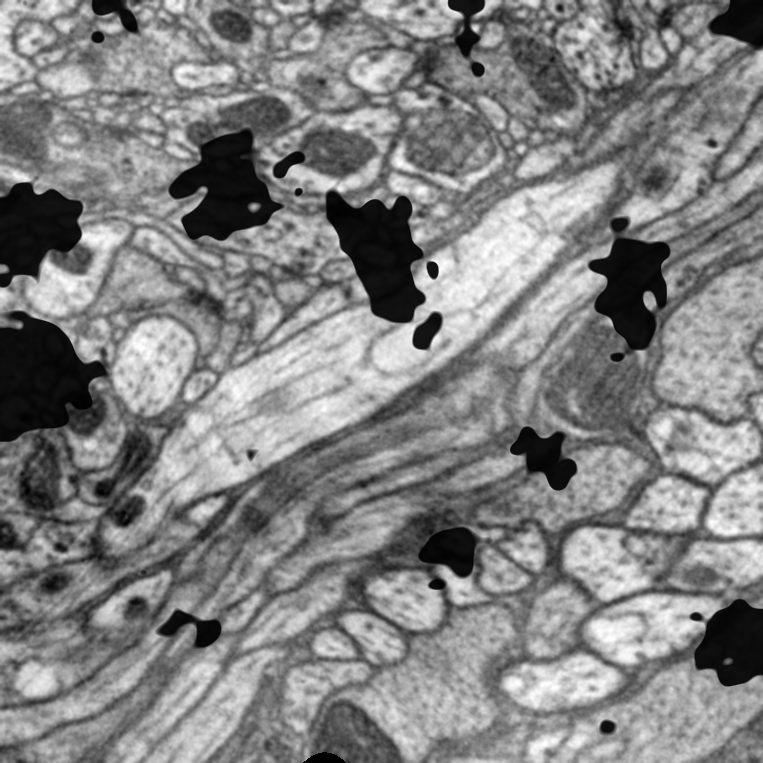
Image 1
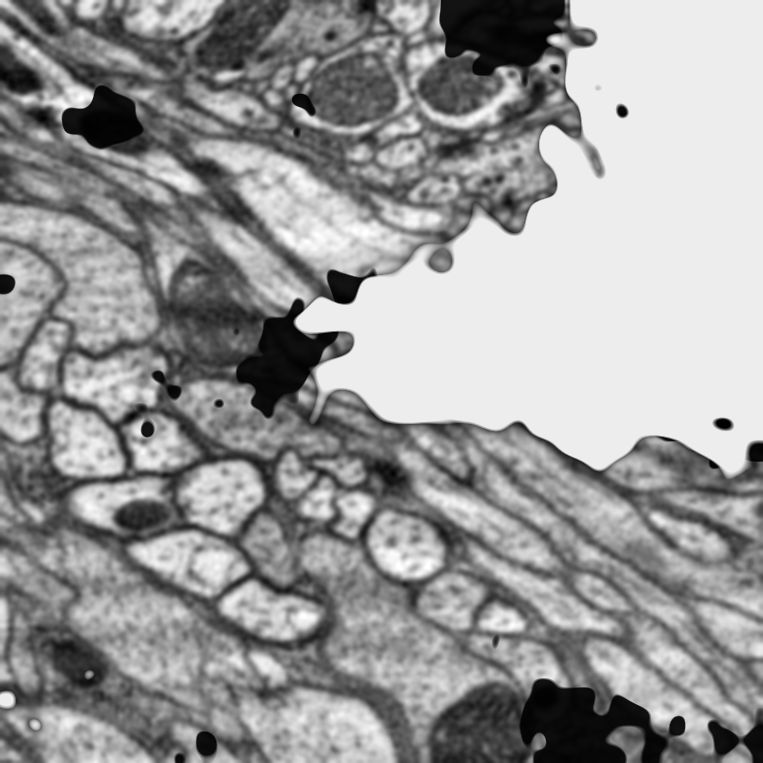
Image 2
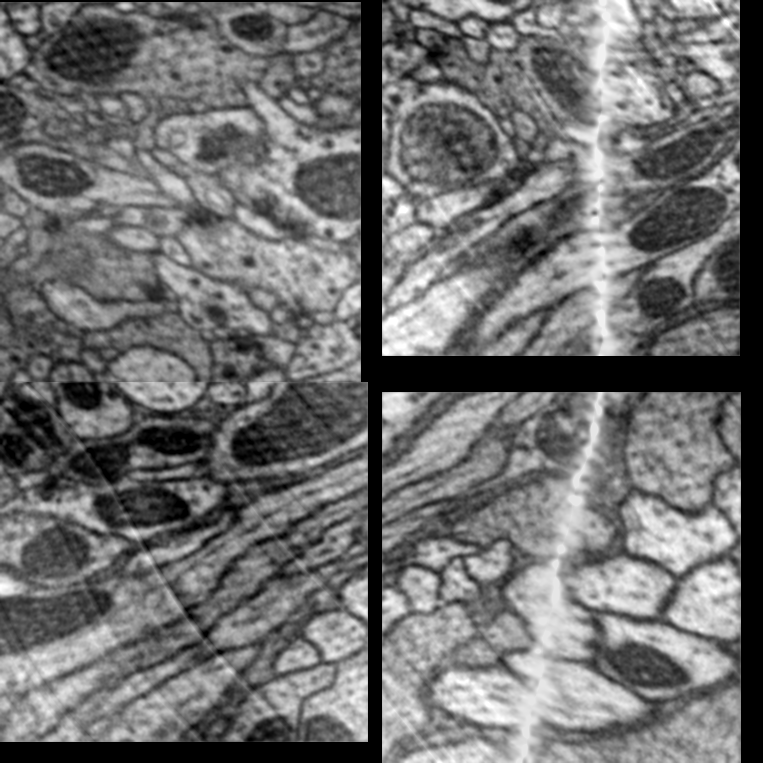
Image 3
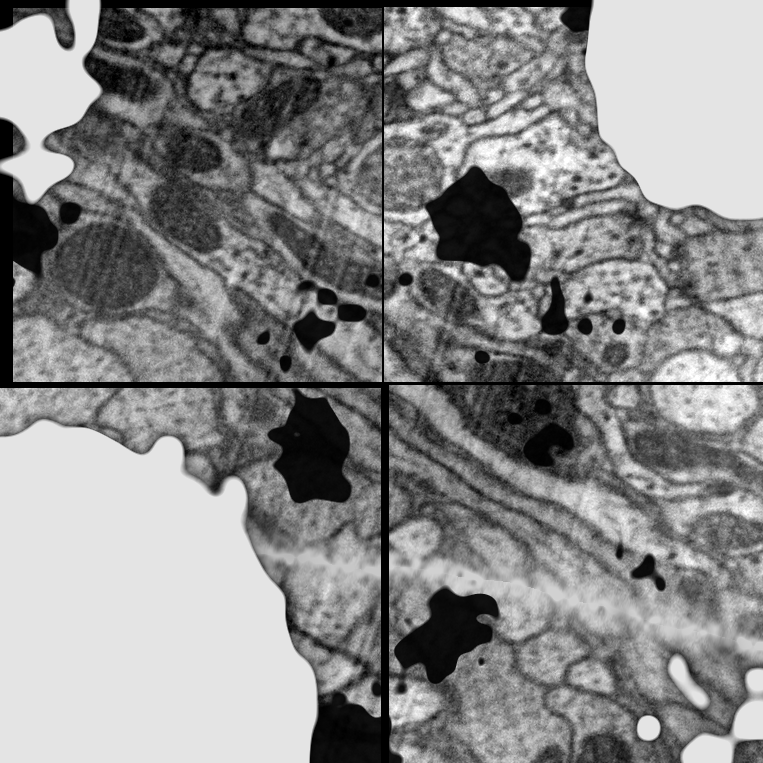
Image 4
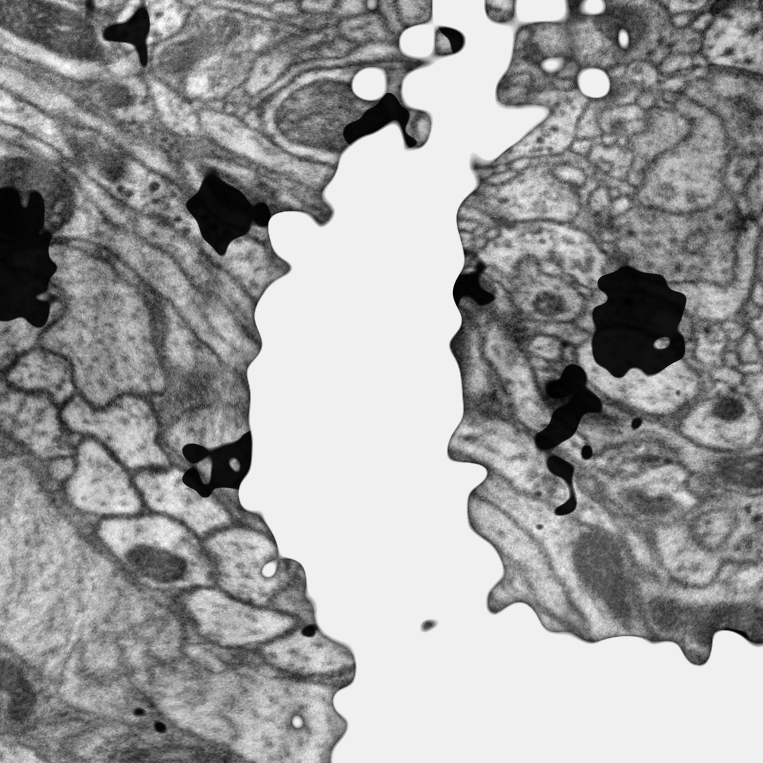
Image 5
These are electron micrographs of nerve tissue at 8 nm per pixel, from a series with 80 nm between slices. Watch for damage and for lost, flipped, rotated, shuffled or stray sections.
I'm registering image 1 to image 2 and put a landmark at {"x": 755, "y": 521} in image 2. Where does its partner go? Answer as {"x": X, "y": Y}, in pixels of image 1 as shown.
{"x": 86, "y": 583}

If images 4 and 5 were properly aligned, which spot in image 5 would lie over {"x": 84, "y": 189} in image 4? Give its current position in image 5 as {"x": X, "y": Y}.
{"x": 3, "y": 126}

